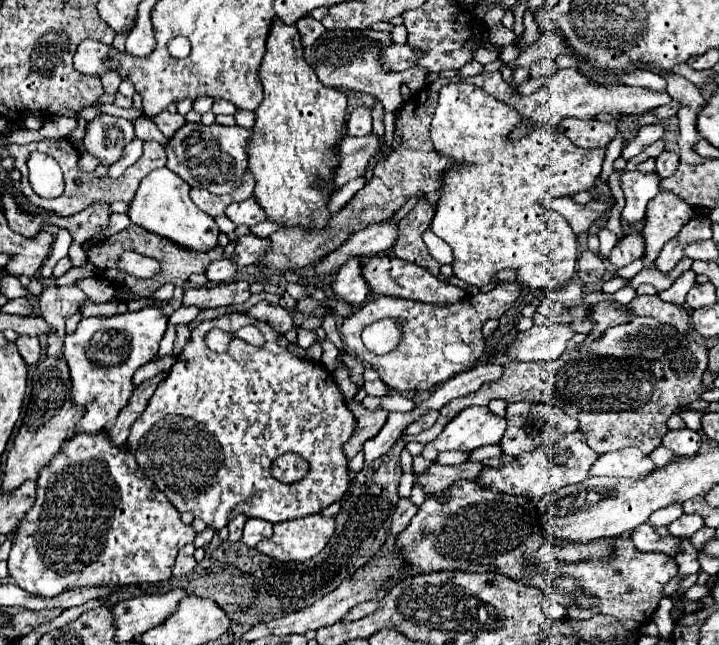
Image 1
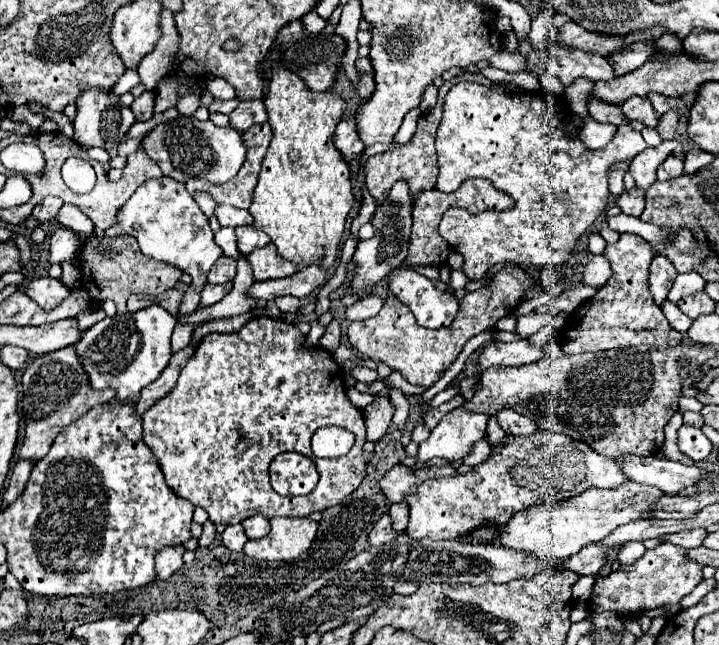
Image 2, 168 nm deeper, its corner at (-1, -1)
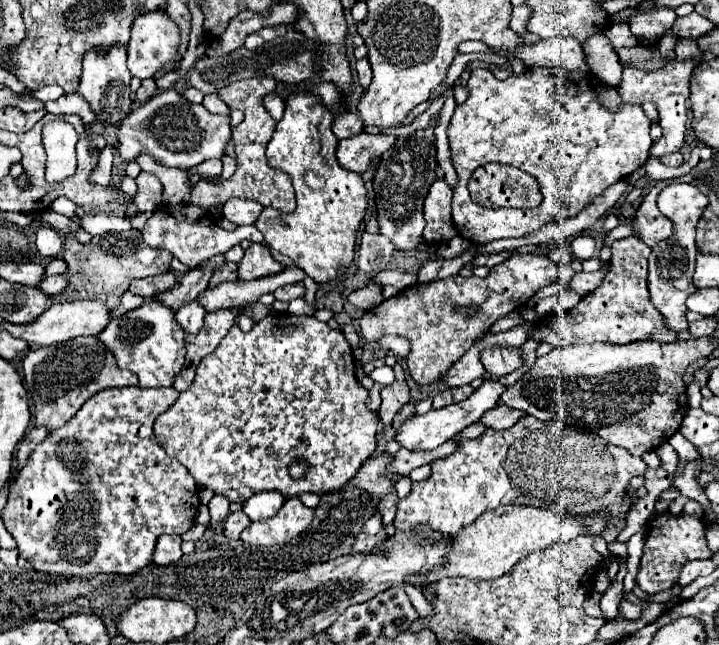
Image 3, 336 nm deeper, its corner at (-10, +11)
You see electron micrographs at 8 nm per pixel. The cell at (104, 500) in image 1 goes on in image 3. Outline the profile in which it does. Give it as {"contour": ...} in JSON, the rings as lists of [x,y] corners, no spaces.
{"contour":[[[128,386],[128,388],[110,388],[110,390],[102,390],[96,396],[92,396],[90,400],[84,402],[84,406],[56,432],[48,434],[46,440],[42,444],[38,444],[38,448],[34,448],[34,452],[30,454],[28,464],[18,472],[14,484],[10,486],[10,494],[8,494],[8,502],[2,510],[2,520],[6,530],[14,536],[14,540],[18,542],[18,552],[22,558],[26,558],[34,570],[44,572],[44,574],[52,574],[52,576],[98,576],[98,574],[134,574],[142,568],[146,568],[148,564],[152,564],[152,556],[154,556],[154,546],[158,536],[162,534],[184,534],[194,526],[196,520],[196,512],[200,506],[200,498],[198,498],[198,486],[192,480],[190,472],[178,462],[178,460],[170,460],[168,454],[164,452],[164,448],[158,444],[152,424],[156,420],[156,416],[164,410],[170,408],[170,404],[176,400],[176,390],[174,388],[140,388],[140,386]]]}

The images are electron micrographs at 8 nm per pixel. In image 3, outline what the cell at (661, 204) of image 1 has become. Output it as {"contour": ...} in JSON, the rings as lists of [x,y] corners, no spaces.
{"contour":[[[638,236],[620,238],[612,244],[610,272],[604,282],[590,294],[586,294],[576,308],[564,316],[550,316],[536,322],[530,334],[538,342],[550,342],[552,346],[572,346],[572,344],[592,344],[592,342],[612,342],[628,344],[636,340],[656,340],[674,342],[678,332],[670,330],[664,316],[652,306],[648,292],[648,256],[650,246]]]}

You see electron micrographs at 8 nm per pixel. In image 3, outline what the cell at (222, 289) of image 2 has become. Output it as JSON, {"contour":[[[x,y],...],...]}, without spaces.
{"contour":[[[226,262],[222,270],[216,270],[212,280],[210,280],[210,288],[216,288],[222,282],[236,282],[238,280],[238,264],[234,262]]]}

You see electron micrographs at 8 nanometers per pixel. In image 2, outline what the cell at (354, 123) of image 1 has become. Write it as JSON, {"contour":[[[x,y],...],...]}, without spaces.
{"contour":[[[343,120],[337,126],[333,144],[335,144],[335,148],[339,148],[339,152],[345,158],[345,162],[349,162],[355,156],[361,156],[363,142],[357,136],[357,128],[355,128],[355,122],[353,120]]]}

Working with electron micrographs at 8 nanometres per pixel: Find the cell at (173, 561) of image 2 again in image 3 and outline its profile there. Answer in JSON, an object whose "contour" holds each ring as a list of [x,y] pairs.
{"contour":[[[160,536],[160,540],[156,542],[156,556],[154,562],[160,566],[166,564],[174,564],[176,560],[182,558],[182,538],[180,536]]]}

